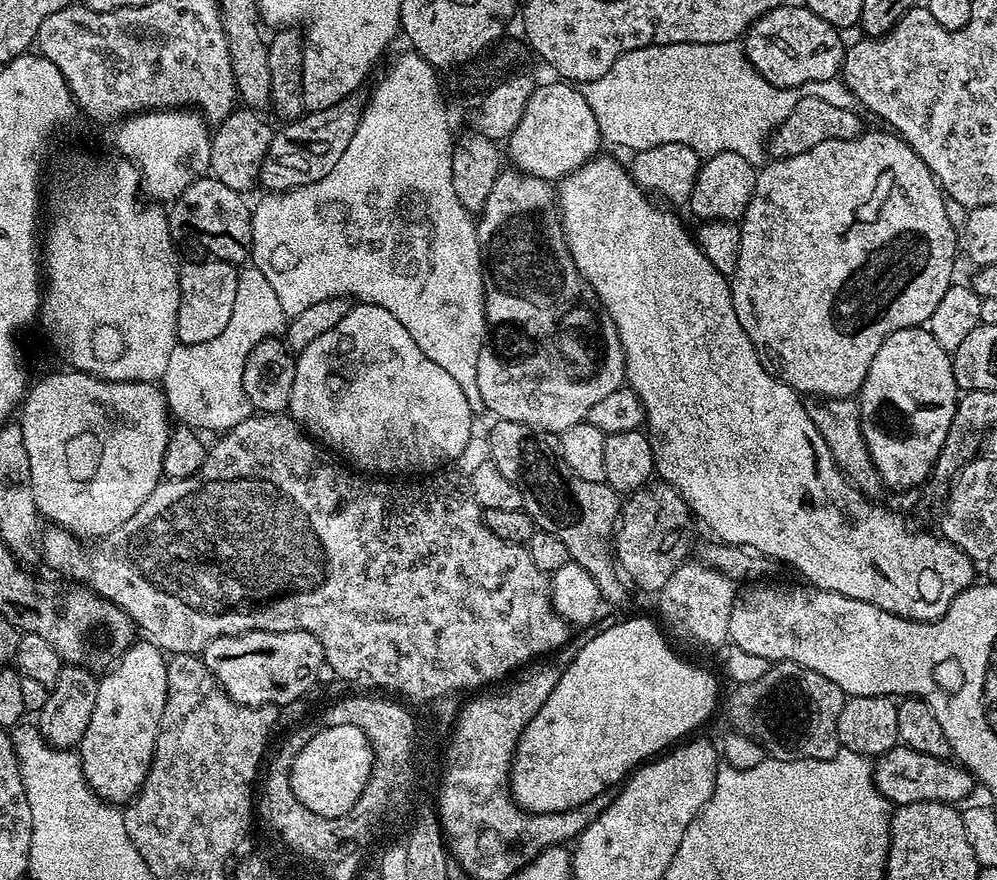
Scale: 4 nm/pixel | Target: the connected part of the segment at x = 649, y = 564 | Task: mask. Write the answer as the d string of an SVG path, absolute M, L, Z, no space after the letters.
M656 482L651 486L637 488L635 492L627 497L628 500L619 505L618 519L614 524L614 541L616 540L615 563L619 571L623 573L629 581L633 580L644 592L659 593L664 588L666 582L680 569L680 565L685 563L688 550L692 546L692 524L694 516L684 499L668 487L663 482Z

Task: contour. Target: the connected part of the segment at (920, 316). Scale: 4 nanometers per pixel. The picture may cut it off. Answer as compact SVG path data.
M865 131L852 140L818 142L818 146L813 146L802 154L765 163L757 171L754 194L738 224L738 266L730 277L732 301L738 314L738 322L742 322L742 330L746 330L757 352L764 354L768 351L776 359L775 371L779 379L801 394L809 392L807 395L812 398L855 397L864 384L870 362L874 362L874 354L878 354L882 342L886 342L890 334L903 328L927 325L930 314L934 314L938 302L942 302L942 294L946 294L946 290L954 283L952 267L956 264L958 228L957 225L956 228L952 225L952 220L948 217L949 205L946 197L937 184L936 177L932 175L926 162L918 158L916 151L891 131L883 131Z

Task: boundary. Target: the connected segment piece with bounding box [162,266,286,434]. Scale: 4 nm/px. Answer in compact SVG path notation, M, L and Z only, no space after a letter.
M244 266L237 271L236 277L238 278L238 294L234 298L234 314L230 318L227 330L210 342L176 343L174 350L170 350L170 359L166 362L166 370L162 377L164 396L168 399L173 414L182 419L179 421L185 425L203 430L205 433L208 431L223 434L253 415L252 403L248 401L248 392L244 389L244 370L248 357L264 340L283 333L286 328L286 317L278 302L278 294L274 294L270 282L266 282L266 274L262 274L262 270L258 270L255 266Z

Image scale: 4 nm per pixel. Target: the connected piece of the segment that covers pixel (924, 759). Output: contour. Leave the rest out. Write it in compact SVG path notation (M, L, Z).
M895 746L875 757L874 779L876 789L896 806L918 802L945 802L956 806L971 794L974 785L972 773L959 763L939 760L903 746Z

